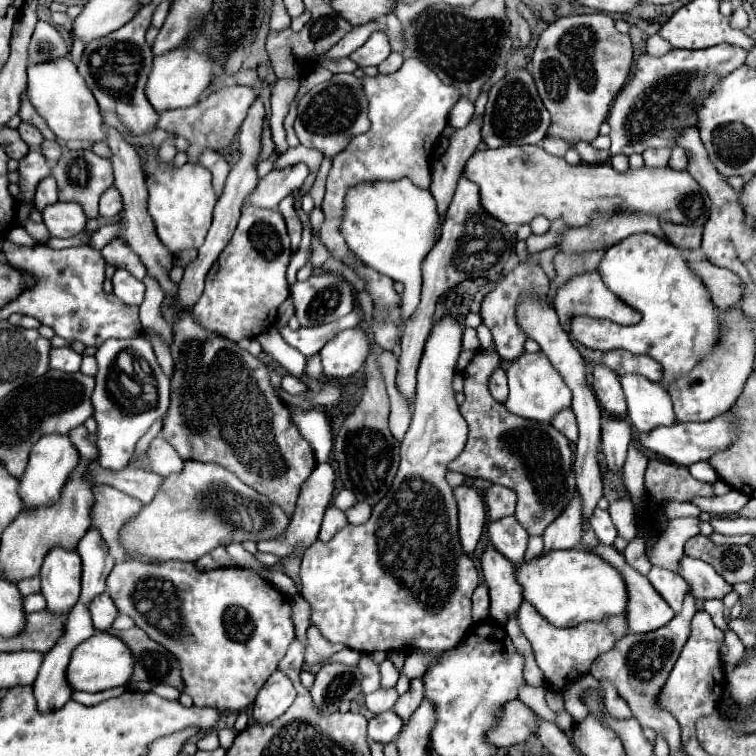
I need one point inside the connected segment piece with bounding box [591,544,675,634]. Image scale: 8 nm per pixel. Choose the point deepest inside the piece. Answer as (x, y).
(647, 611)

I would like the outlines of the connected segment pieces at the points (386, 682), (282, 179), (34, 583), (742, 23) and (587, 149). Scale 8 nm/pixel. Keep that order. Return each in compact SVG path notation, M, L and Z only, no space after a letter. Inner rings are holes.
M385 660L381 664L381 684L385 688L393 688L397 684L397 678L399 678L399 672L395 670L395 666L391 664L391 660Z
M305 164L273 170L259 180L257 190L251 194L249 200L245 200L245 204L253 204L259 208L275 208L283 198L303 186L307 174L309 174L309 168Z
M29 578L29 580L19 580L17 582L17 588L23 596L29 596L29 594L35 594L39 592L39 578Z
M737 6L737 8L733 10L733 14L729 16L729 24L731 24L733 28L739 28L739 30L745 30L745 28L747 28L747 14L745 14L745 10L743 10L741 6Z
M585 142L579 144L575 150L581 154L583 162L587 162L587 164L605 164L611 156L609 150L597 150L597 148L593 148L591 144L585 144Z

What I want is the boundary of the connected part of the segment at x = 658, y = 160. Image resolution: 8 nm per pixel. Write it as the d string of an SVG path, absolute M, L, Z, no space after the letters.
M649 148L643 152L647 166L667 166L671 148Z

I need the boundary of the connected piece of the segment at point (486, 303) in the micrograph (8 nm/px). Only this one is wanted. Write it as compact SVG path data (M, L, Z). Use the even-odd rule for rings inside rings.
M531 256L527 262L523 264L517 264L515 268L511 268L499 282L497 286L485 296L485 300L481 302L481 318L483 318L483 324L491 330L493 334L493 344L499 352L499 356L503 360L515 360L523 354L523 342L527 340L525 332L517 326L515 322L515 304L517 304L517 298L525 292L533 290L535 294L541 292L545 294L549 290L549 278L547 274L543 272L543 268L539 266L539 260L537 256Z

